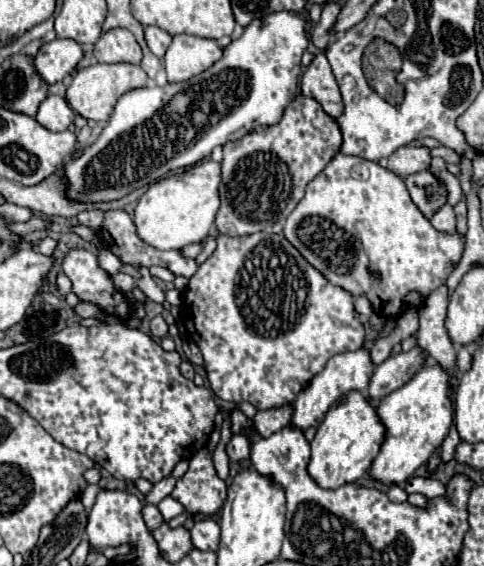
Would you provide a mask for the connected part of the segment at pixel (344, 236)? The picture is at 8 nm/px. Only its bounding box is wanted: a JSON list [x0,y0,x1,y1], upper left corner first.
[284,153,466,319]

